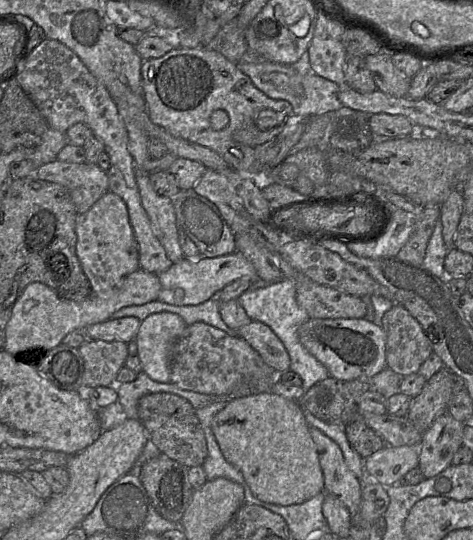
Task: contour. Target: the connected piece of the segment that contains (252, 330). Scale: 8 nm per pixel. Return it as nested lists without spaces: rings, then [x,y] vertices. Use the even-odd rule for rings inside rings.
[[[251,320],[236,330],[262,357],[264,362],[277,373],[289,370],[290,357],[279,337],[266,324]]]

